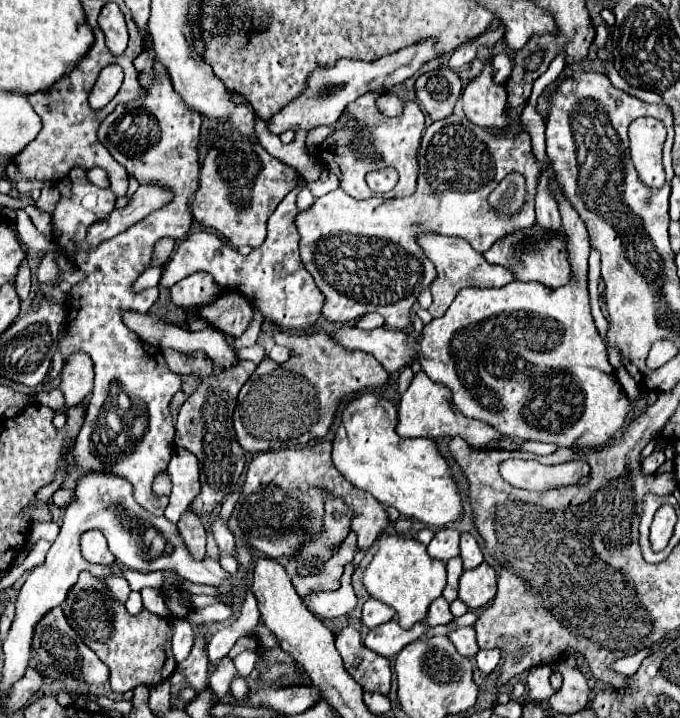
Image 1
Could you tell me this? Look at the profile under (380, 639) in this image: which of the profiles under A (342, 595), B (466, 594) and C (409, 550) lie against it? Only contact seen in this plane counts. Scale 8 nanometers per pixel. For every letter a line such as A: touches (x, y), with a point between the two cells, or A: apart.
A: apart
B: apart
C: touches (410, 627)

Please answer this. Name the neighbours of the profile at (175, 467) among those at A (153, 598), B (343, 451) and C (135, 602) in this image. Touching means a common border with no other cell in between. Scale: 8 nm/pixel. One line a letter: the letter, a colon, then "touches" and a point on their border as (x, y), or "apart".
A: apart
B: apart
C: apart

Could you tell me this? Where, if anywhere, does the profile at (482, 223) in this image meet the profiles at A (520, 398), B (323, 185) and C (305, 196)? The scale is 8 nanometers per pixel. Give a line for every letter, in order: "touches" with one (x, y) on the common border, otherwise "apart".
A: touches (394, 329)
B: touches (327, 192)
C: touches (308, 207)

